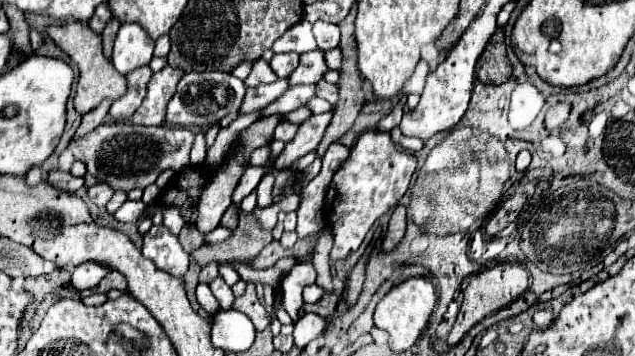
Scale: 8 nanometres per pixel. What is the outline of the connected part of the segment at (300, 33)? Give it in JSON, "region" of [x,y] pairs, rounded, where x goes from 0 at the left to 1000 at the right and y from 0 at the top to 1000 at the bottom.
{"region":[[[472,56],[469,67],[463,67],[463,79],[450,84],[444,107],[438,107],[431,118],[431,146],[469,146],[479,152],[485,140],[498,135],[498,112],[491,101],[491,67],[485,56]]]}

